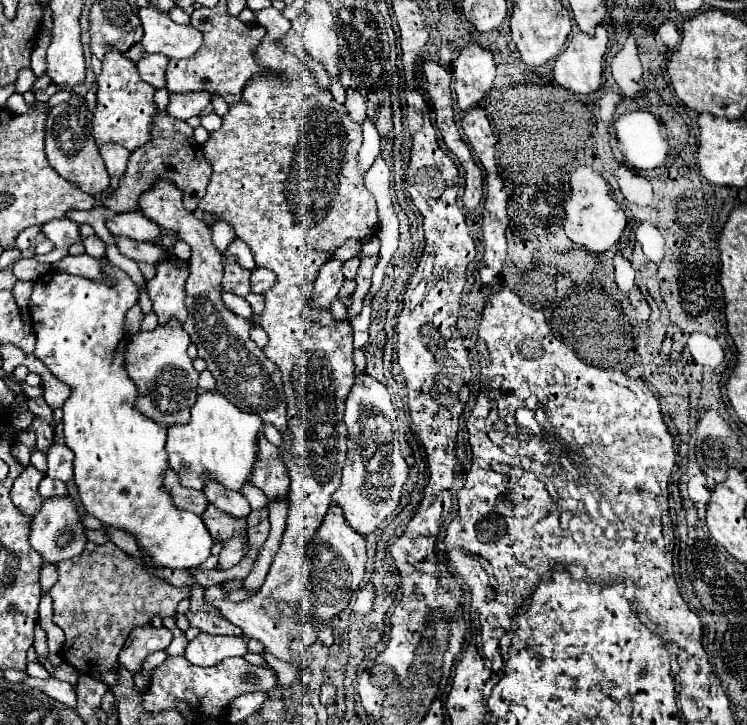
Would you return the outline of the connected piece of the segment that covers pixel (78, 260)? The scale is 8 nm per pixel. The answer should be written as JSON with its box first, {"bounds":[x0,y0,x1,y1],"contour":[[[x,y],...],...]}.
{"bounds":[52,255,106,279],"contour":[[[66,255],[64,259],[60,259],[58,263],[52,265],[54,271],[62,271],[62,273],[72,273],[72,275],[82,275],[82,277],[90,277],[90,279],[106,279],[102,275],[102,267],[100,261],[90,257],[90,255]]]}

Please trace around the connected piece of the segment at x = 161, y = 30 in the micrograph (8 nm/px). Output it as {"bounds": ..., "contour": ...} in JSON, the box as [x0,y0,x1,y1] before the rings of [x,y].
{"bounds":[138,7,202,59],"contour":[[[142,7],[138,17],[144,27],[142,45],[148,53],[162,53],[168,59],[194,55],[202,43],[202,33],[192,25],[178,25],[168,15],[158,15],[152,7]]]}

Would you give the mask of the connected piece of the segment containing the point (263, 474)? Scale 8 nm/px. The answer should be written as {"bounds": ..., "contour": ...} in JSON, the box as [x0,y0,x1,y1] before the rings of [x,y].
{"bounds":[250,435,290,505],"contour":[[[264,435],[258,439],[258,467],[254,467],[250,481],[264,491],[268,505],[276,499],[286,499],[290,493],[288,469],[278,459],[278,447],[268,443]]]}

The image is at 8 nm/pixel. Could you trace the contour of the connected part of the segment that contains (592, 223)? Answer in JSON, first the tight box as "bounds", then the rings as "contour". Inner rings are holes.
{"bounds":[564,165,626,253],"contour":[[[586,165],[576,167],[570,171],[568,177],[570,193],[564,201],[566,211],[566,233],[572,241],[578,241],[578,247],[586,247],[586,251],[602,253],[606,249],[612,249],[614,243],[620,241],[622,231],[626,231],[626,211],[624,207],[610,195],[610,187],[604,181],[604,177]]]}

